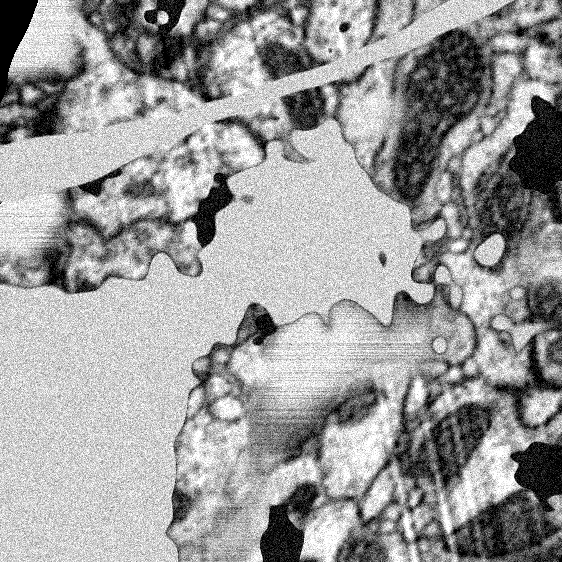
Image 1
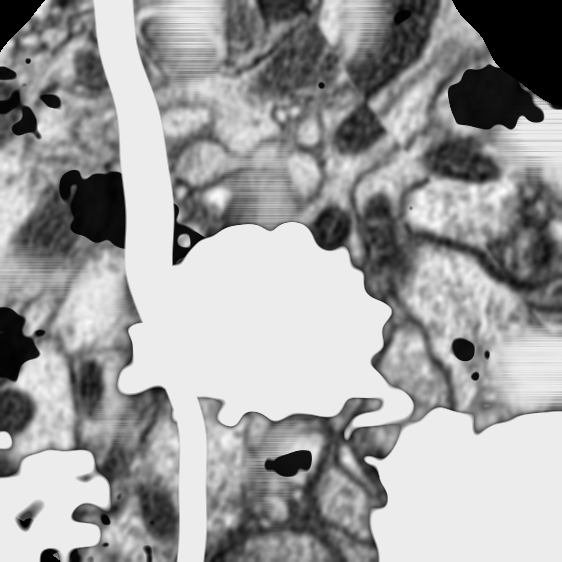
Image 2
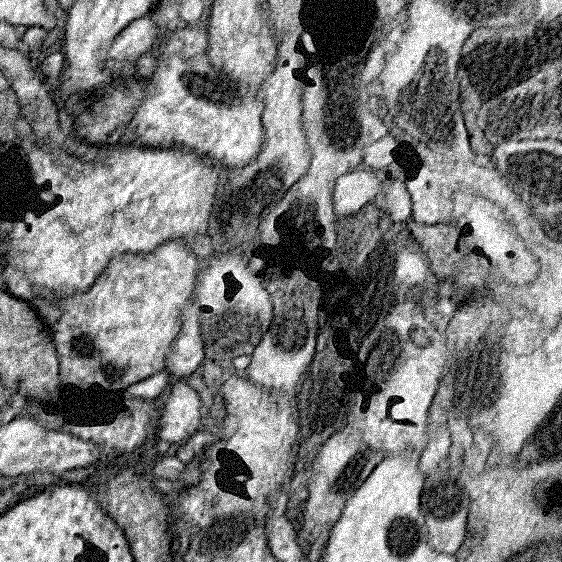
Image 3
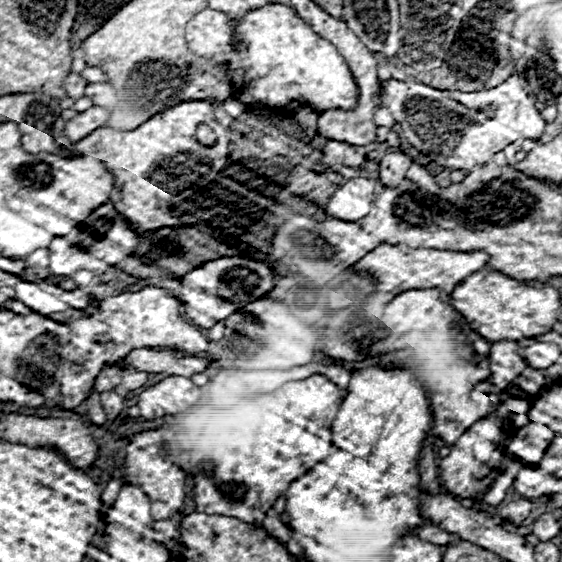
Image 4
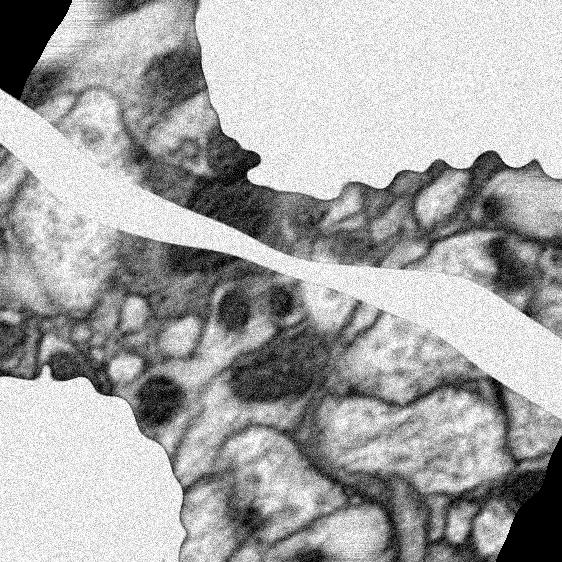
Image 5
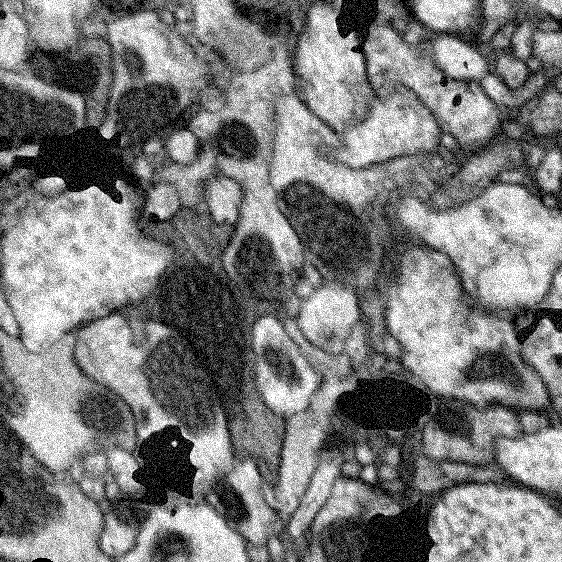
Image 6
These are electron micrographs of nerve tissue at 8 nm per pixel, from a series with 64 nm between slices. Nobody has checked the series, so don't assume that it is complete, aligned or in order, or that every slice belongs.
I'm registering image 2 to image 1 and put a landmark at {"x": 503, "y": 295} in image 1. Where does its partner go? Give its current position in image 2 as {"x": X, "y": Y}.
{"x": 216, "y": 98}

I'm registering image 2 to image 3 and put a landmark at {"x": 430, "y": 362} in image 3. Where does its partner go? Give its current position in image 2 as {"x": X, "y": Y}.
{"x": 95, "y": 261}

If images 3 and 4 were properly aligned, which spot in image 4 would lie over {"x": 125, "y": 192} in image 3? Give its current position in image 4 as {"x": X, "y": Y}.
{"x": 389, "y": 442}

